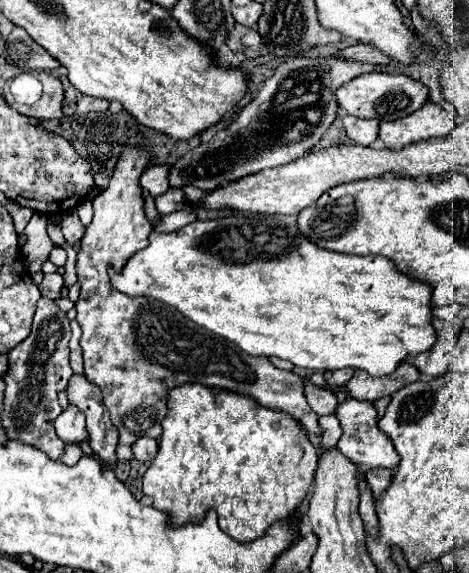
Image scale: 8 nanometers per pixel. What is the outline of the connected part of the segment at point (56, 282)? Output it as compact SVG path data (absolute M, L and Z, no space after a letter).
M45 274L43 284L39 286L41 296L49 296L49 298L57 298L61 288L63 288L63 276L61 274Z

